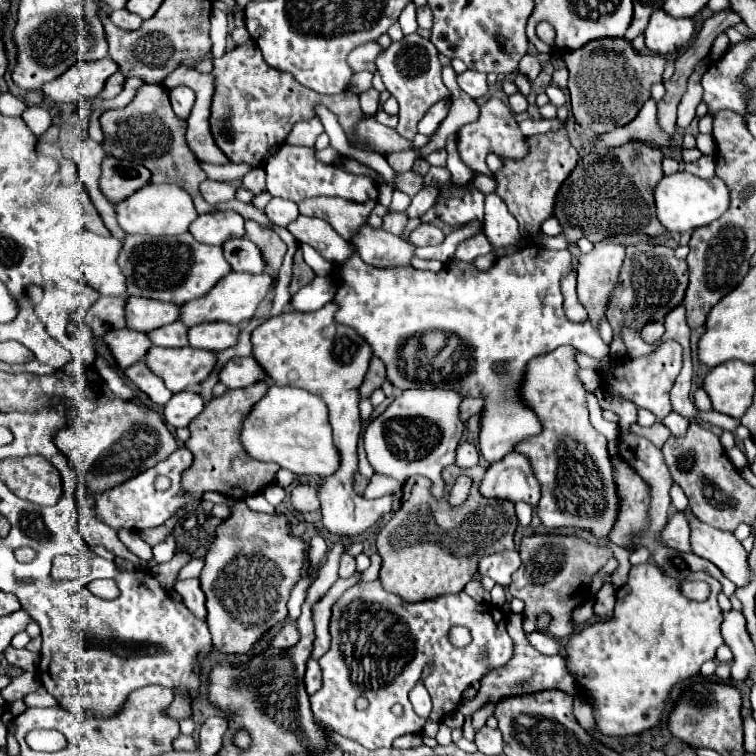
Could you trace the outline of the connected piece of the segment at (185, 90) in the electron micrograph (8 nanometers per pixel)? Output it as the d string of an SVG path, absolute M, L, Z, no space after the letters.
M178 86L169 91L170 103L173 111L179 115L179 119L187 119L191 105L195 101L195 93L187 86Z

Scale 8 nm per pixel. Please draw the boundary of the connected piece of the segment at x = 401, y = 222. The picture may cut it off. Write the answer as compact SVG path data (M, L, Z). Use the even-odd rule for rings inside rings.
M389 211L383 217L383 229L389 231L389 233L393 233L393 235L397 235L397 237L401 237L407 221L409 221L409 217L405 213L393 213L393 211Z

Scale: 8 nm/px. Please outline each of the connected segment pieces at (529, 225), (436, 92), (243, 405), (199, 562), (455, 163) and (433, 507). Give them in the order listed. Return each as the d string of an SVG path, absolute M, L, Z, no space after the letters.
M557 131L557 133L529 137L529 155L525 159L519 161L503 159L503 161L505 167L495 173L495 183L497 183L495 193L507 203L509 211L517 219L521 235L531 235L533 231L539 233L541 223L553 215L553 203L559 185L577 165L579 153L569 143L567 133Z
M417 33L407 35L405 45L403 41L391 43L391 47L387 47L377 57L377 71L381 73L387 91L399 101L397 133L405 139L413 139L417 135L417 123L437 101L451 99L451 91L445 87L441 79L441 63L439 63L435 45Z
M257 381L255 385L249 385L245 389L227 391L219 399L209 401L205 405L203 413L199 413L199 417L195 417L195 421L191 421L191 425L189 425L191 439L185 442L185 447L193 453L193 463L183 473L183 491L191 495L191 505L185 505L183 509L179 509L179 513L175 517L171 517L165 525L161 525L157 529L141 531L141 539L145 543L155 547L171 533L173 527L179 525L181 519L185 519L189 513L195 513L197 505L201 503L203 491L219 491L227 497L243 499L243 497L261 493L273 481L273 475L279 467L275 463L261 463L257 459L247 459L247 453L243 451L243 447L239 443L239 429L241 429L243 417L251 411L251 407L259 401L259 397L263 397L267 393L267 389L269 389L267 381Z
M192 558L187 565L179 571L179 579L193 579L193 577L199 577L200 572L204 566L203 559Z
M449 135L447 153L449 153L447 169L449 169L449 173L451 173L451 181L453 181L455 185L467 185L475 173L455 155L455 135Z
M449 465L441 471L447 481L447 491L453 489L457 477L465 475L471 479L471 491L463 505L453 507L447 499L435 501L429 495L431 481L423 475L409 477L403 485L401 509L377 535L377 551L383 559L379 579L387 591L401 595L405 601L425 601L445 593L461 591L477 571L479 559L513 549L513 535L517 529L515 505L511 501L485 499L479 495L477 485L481 483L485 469L475 465L471 469L461 469Z

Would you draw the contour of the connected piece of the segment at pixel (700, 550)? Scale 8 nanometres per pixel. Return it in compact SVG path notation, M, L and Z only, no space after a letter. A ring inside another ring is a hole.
M685 509L687 519L691 521L691 551L713 565L717 565L725 577L729 577L737 587L745 585L749 579L747 553L733 533L719 531L705 525L689 509Z

